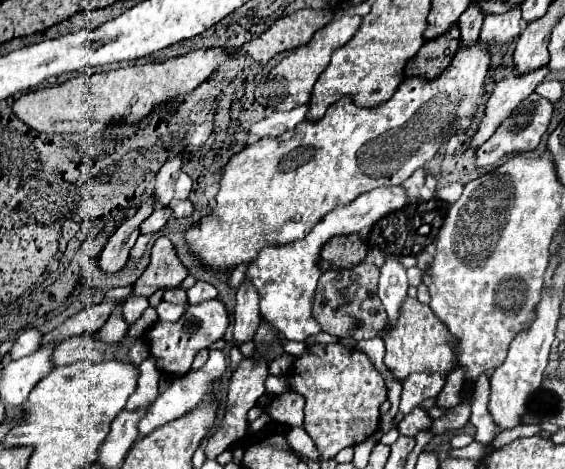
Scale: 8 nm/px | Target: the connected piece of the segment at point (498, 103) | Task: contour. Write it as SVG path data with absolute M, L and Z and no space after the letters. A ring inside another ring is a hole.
M544 68L542 72L530 72L530 76L510 76L506 80L500 80L486 102L484 118L480 120L476 134L470 138L468 148L482 146L494 134L498 124L506 120L506 116L510 116L510 112L534 92L534 88L544 80L546 74L548 68Z

